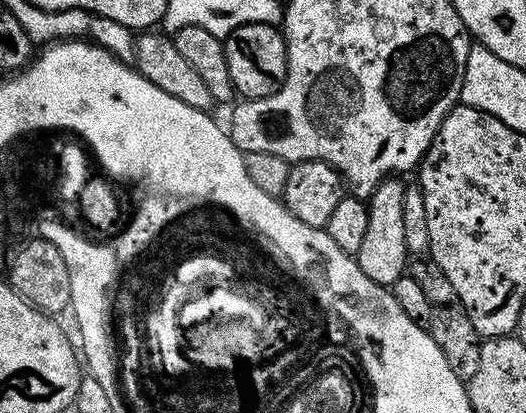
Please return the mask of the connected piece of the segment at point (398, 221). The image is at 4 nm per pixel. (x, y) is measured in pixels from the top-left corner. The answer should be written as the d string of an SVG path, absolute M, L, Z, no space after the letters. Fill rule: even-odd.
M390 176L369 195L367 232L363 232L363 244L359 244L359 252L355 255L359 268L363 268L363 276L371 276L375 284L386 288L392 287L393 282L406 273L411 258L407 240L403 236L403 196L407 186L401 181L400 177Z

